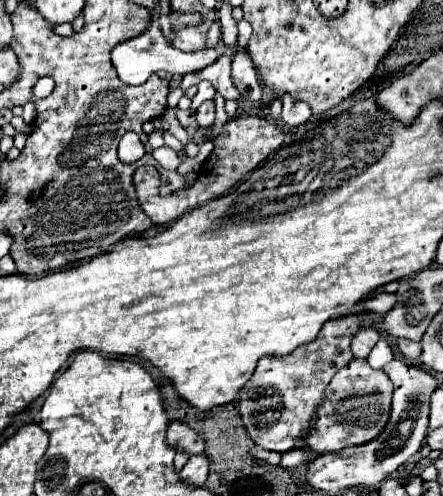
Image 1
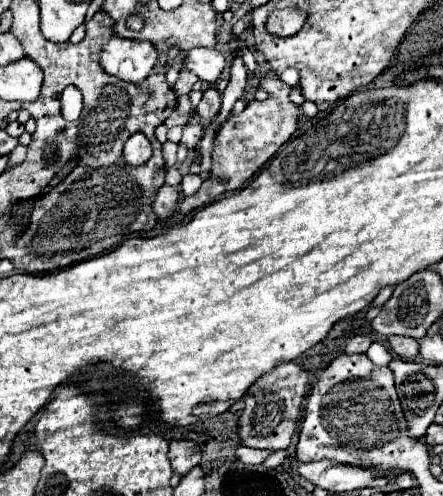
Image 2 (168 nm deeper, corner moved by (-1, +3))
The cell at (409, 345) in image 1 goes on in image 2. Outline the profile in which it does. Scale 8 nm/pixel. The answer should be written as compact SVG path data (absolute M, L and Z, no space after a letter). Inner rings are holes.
M388 336L388 344L404 360L414 360L418 356L418 342L414 338L404 338L404 336Z

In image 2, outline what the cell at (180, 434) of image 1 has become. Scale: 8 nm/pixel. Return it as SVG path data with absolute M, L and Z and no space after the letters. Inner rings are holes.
M174 440L170 442L168 458L172 462L172 470L178 476L186 476L200 462L200 448L192 440Z

